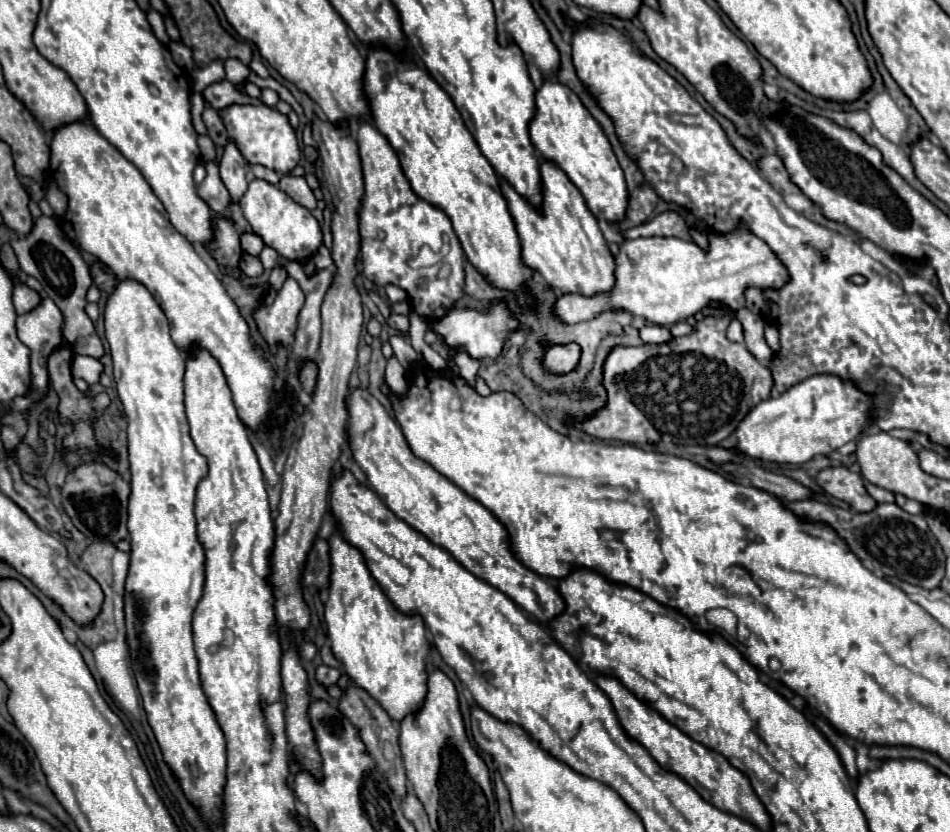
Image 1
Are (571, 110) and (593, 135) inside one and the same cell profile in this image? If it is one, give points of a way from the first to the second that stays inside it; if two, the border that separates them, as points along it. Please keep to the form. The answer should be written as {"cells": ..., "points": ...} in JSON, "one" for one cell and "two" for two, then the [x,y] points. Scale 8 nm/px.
{"cells":"one","points":[[578,126]]}

